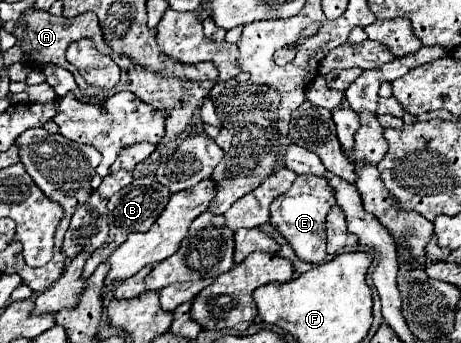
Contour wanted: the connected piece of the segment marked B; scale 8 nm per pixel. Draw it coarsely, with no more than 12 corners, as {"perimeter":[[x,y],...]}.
{"perimeter":[[137,178],[111,196],[109,238],[91,254],[89,278],[127,240],[165,210],[169,188]]}

